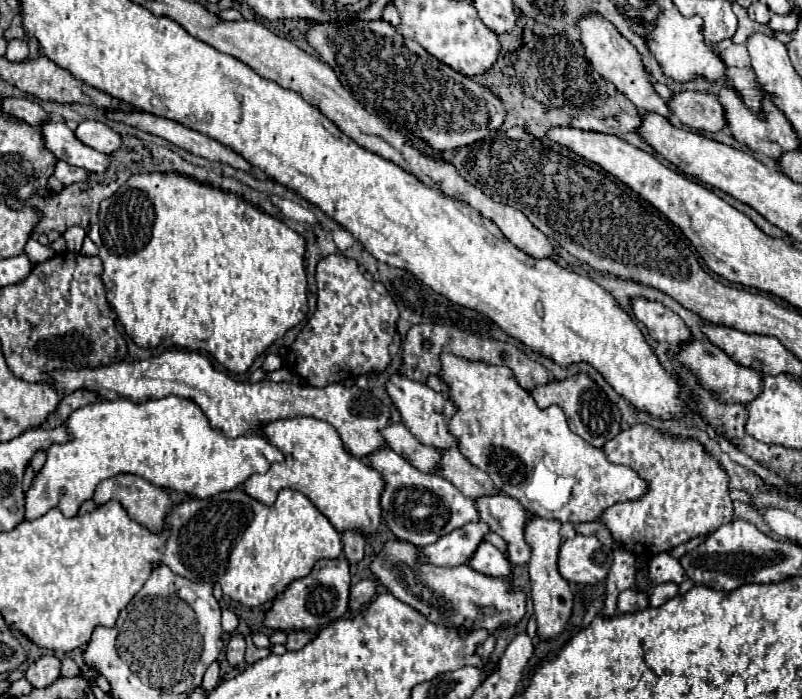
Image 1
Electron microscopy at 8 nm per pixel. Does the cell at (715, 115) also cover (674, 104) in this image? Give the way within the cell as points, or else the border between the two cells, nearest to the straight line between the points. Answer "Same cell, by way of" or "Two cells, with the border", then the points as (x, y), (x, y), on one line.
Same cell, by way of (714, 117)

